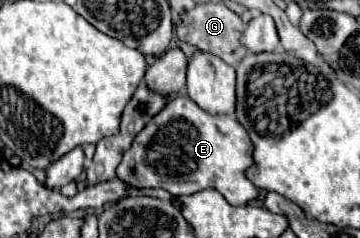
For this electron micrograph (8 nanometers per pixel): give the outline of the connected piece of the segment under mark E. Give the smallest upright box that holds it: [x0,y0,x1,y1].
[117,96,259,206]

